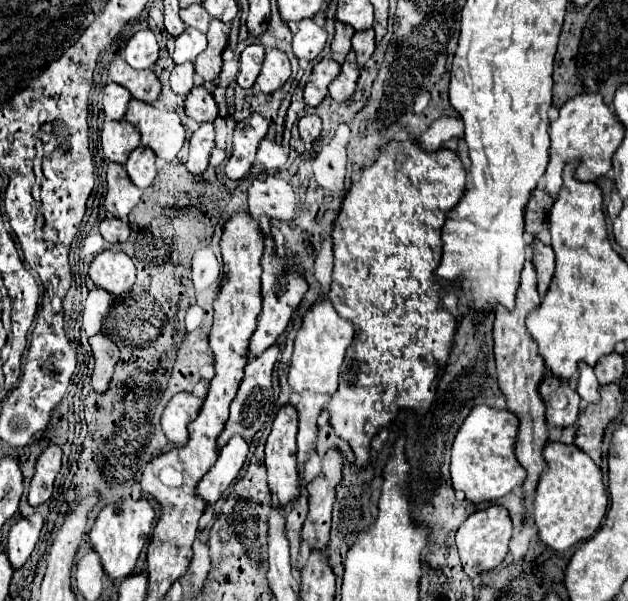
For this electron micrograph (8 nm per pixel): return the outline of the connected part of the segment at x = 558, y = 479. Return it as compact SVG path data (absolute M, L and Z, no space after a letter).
M549 442L543 450L543 456L549 468L543 472L537 486L533 518L539 528L539 538L553 550L563 552L579 542L589 540L597 532L601 520L605 518L609 498L599 466L595 466L595 462L575 444Z

